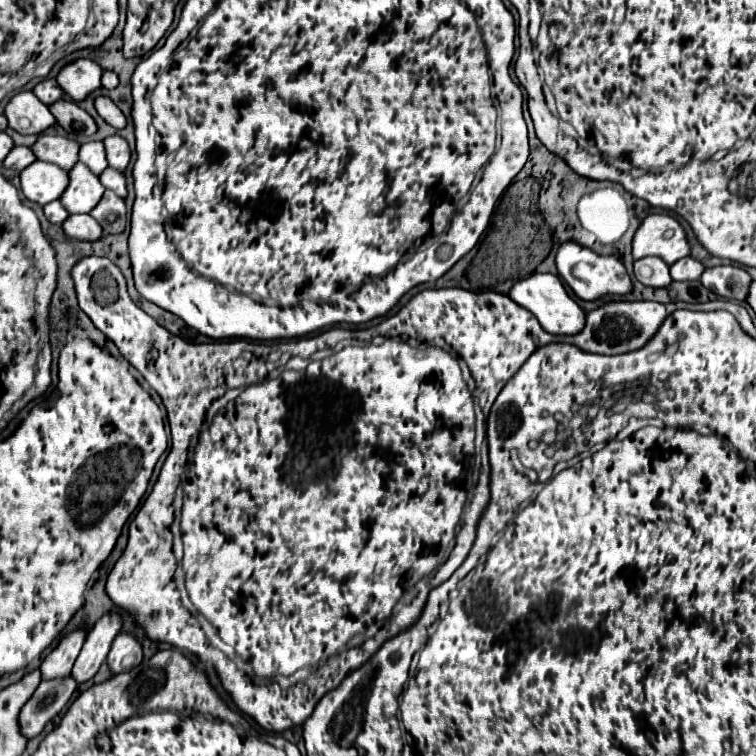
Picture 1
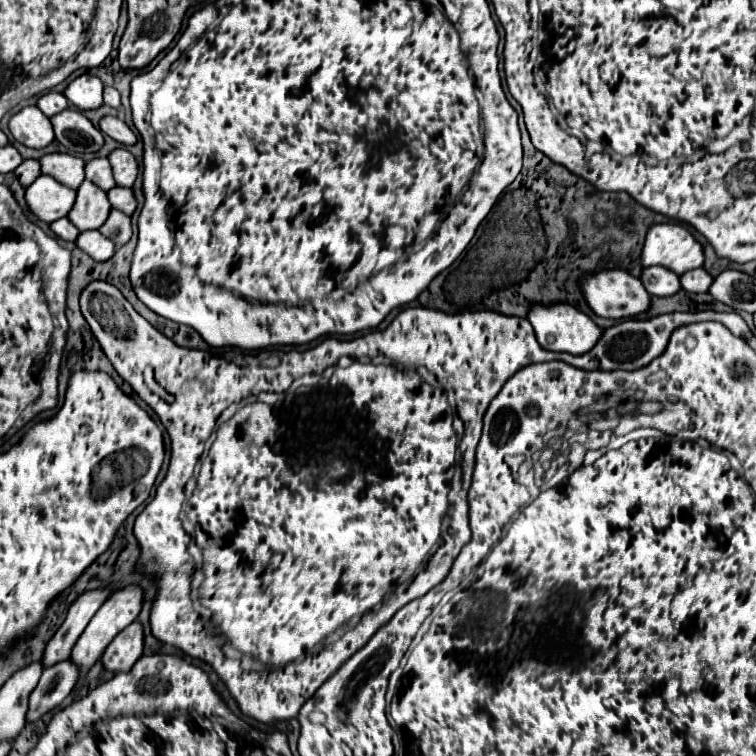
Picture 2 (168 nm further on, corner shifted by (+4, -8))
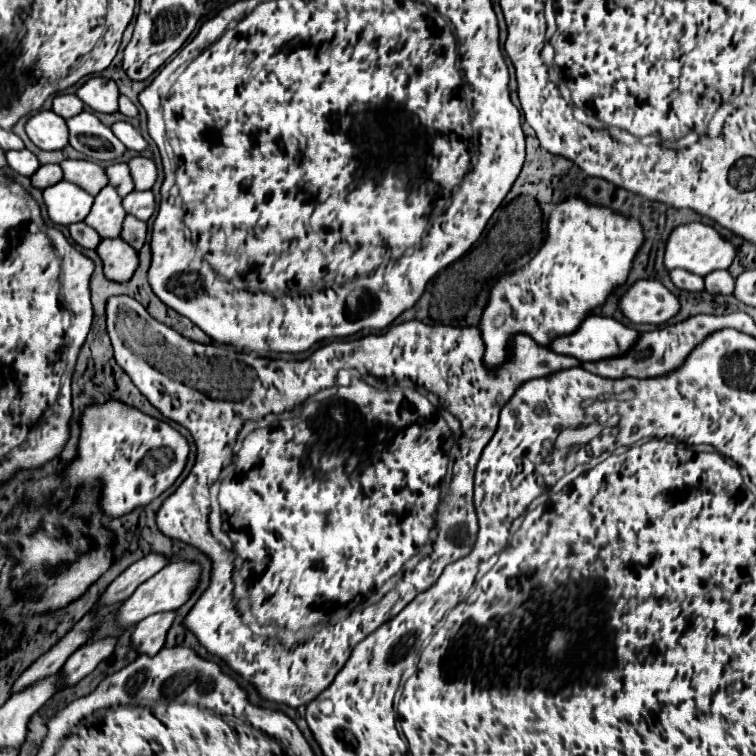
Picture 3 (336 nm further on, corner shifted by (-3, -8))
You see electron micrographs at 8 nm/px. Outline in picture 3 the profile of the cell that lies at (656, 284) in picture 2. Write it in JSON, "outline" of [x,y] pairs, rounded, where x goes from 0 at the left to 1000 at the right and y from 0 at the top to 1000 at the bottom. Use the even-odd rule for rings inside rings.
{"outline":[[[889,357],[889,360],[886,360],[886,368],[889,368],[889,373],[892,373],[897,381],[915,384],[915,386],[931,384],[931,368],[929,368],[929,365],[921,365],[921,362],[910,360],[910,357]]]}

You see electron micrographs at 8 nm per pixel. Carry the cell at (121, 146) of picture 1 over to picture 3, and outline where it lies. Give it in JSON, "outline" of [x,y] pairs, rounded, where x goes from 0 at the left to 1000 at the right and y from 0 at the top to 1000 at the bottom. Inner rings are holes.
{"outline":[[[180,206],[169,214],[180,251],[201,251],[206,241],[206,217],[190,206]]]}

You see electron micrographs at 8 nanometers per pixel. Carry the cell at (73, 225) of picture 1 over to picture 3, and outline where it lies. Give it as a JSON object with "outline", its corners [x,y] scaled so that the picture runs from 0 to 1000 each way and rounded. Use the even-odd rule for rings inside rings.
{"outline":[[[161,315],[135,317],[127,333],[135,341],[140,368],[151,373],[169,373],[185,349],[183,333],[175,325],[169,325]]]}

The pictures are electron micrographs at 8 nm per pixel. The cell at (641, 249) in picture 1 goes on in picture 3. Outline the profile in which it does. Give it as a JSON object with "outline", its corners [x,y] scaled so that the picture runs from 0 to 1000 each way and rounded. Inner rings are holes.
{"outline":[[[915,294],[915,296],[905,296],[899,302],[892,302],[892,307],[881,323],[878,349],[884,357],[902,354],[910,360],[921,360],[923,365],[934,365],[944,357],[966,354],[971,341],[974,341],[974,325],[966,317],[960,317],[950,304],[944,304],[937,296]]]}

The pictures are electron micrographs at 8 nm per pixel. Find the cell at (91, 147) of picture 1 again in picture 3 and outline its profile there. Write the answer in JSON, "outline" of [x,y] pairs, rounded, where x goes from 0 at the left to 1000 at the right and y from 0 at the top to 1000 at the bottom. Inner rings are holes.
{"outline":[[[148,217],[140,222],[146,243],[153,249],[153,254],[164,262],[177,251],[177,241],[172,233],[172,222],[167,217]]]}

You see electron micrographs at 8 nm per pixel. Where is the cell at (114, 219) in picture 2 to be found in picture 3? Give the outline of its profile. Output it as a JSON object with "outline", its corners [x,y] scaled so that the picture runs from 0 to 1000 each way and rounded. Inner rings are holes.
{"outline":[[[167,286],[161,317],[167,317],[177,331],[185,331],[185,328],[190,325],[190,320],[193,320],[193,307],[196,307],[193,294],[180,291],[177,286]]]}

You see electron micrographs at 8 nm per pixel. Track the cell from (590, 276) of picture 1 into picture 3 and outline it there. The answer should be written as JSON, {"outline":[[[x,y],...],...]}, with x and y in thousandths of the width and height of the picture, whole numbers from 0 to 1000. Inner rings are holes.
{"outline":[[[844,370],[823,392],[820,407],[839,429],[873,431],[897,415],[899,397],[870,370]]]}

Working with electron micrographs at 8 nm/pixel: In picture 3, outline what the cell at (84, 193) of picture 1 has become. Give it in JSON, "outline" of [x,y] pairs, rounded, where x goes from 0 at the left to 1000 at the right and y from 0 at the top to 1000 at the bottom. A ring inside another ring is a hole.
{"outline":[[[140,246],[127,259],[122,280],[114,286],[111,294],[122,299],[135,315],[156,315],[164,288],[167,280],[161,275],[161,262],[148,246]]]}

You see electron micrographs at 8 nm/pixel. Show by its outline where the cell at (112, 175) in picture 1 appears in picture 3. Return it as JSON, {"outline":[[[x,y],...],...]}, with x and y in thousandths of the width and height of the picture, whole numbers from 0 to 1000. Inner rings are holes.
{"outline":[[[177,251],[172,259],[164,262],[164,278],[180,286],[183,291],[196,291],[204,283],[204,275],[206,275],[206,267],[201,254]]]}

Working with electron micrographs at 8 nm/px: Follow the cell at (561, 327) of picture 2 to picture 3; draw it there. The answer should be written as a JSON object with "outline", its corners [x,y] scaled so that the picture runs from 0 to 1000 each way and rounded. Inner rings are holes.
{"outline":[[[780,418],[757,444],[746,444],[730,455],[738,468],[759,471],[767,479],[791,479],[794,474],[825,471],[841,452],[847,439],[802,418]]]}

